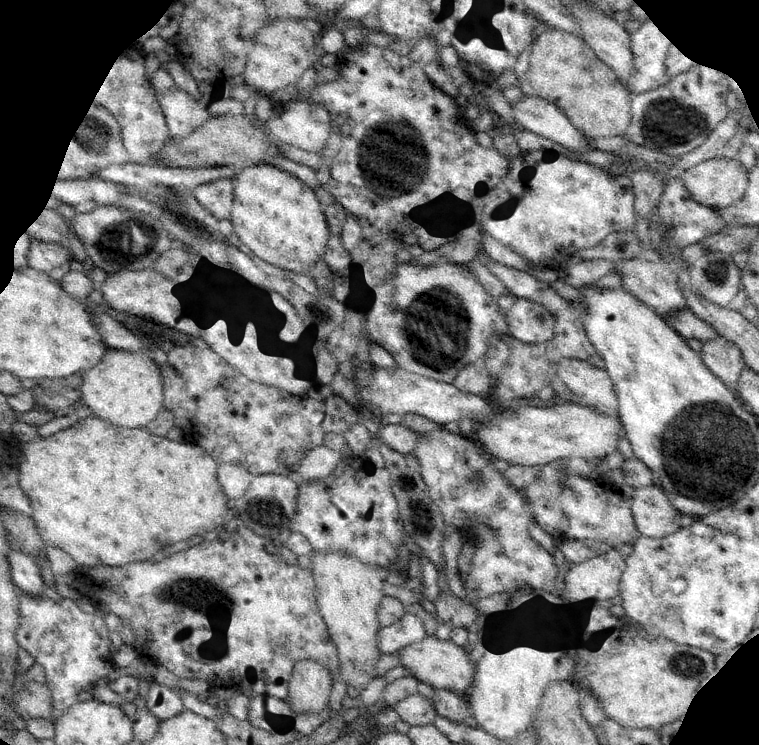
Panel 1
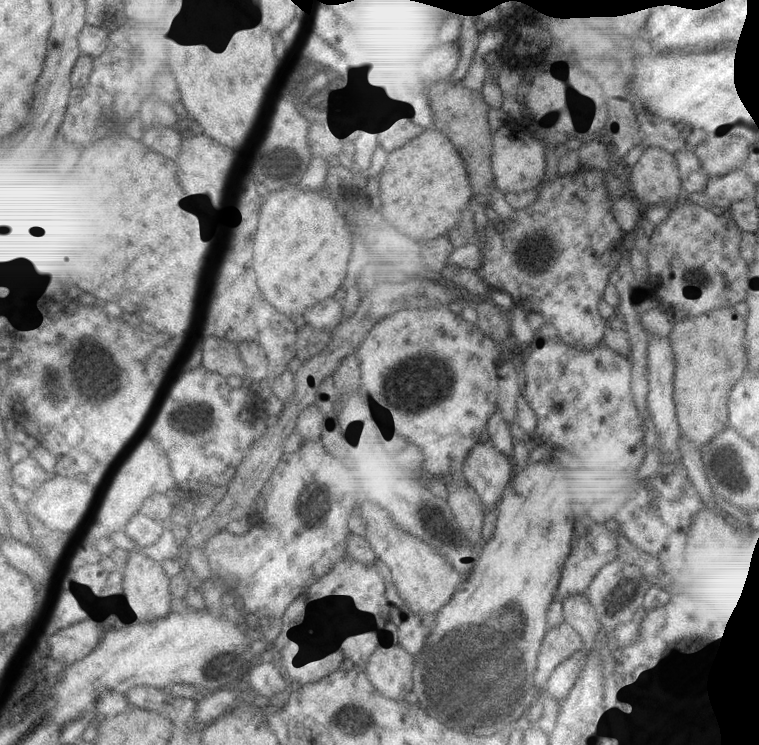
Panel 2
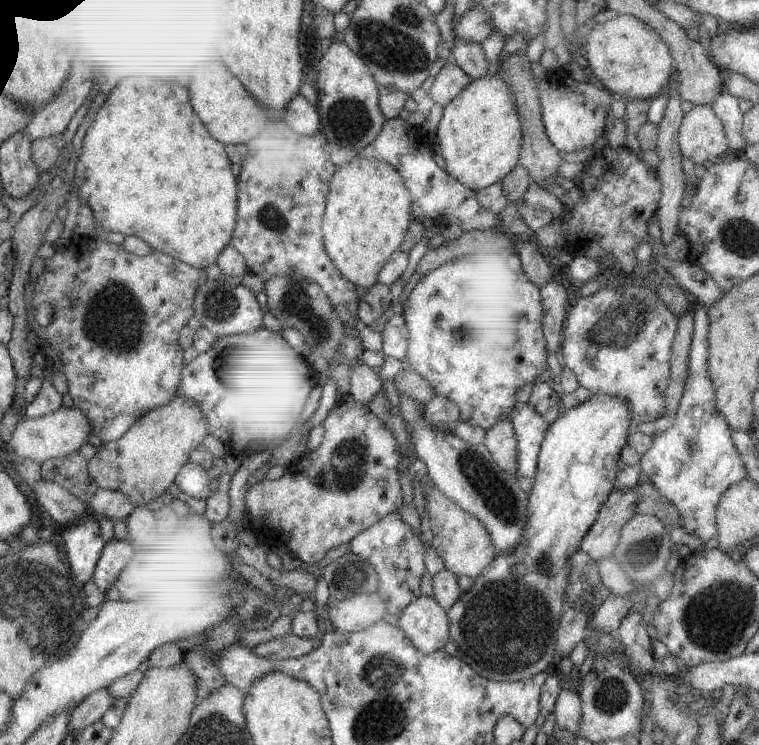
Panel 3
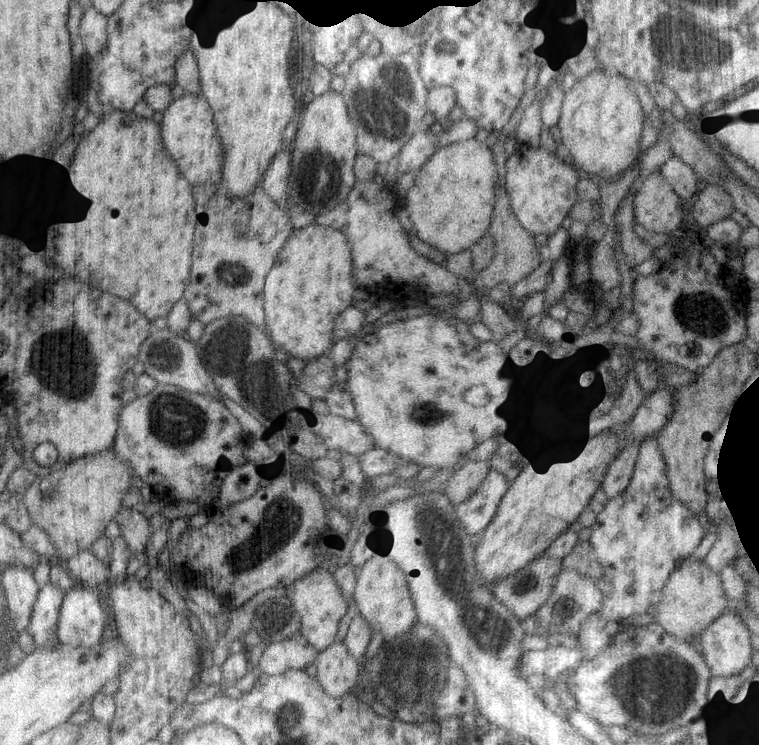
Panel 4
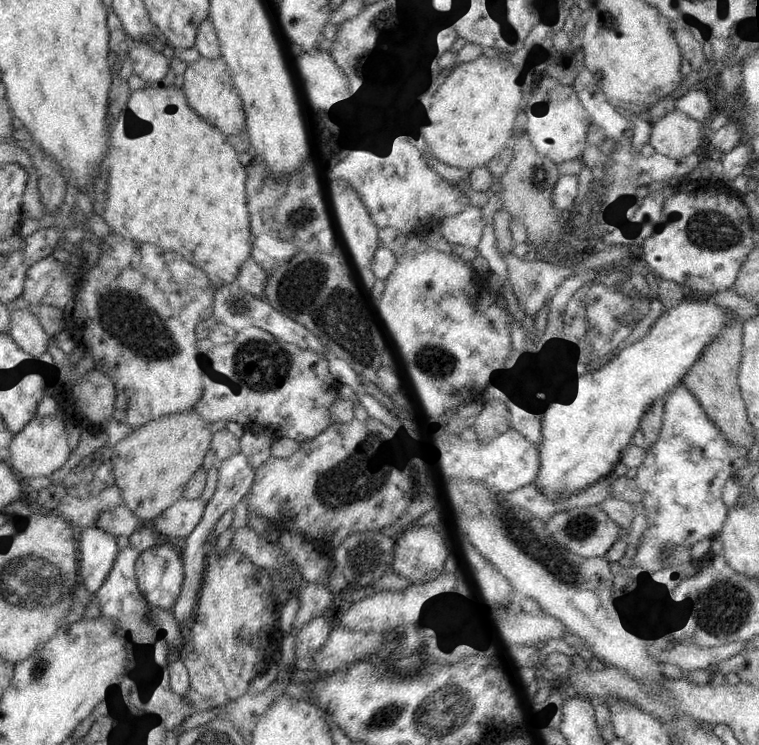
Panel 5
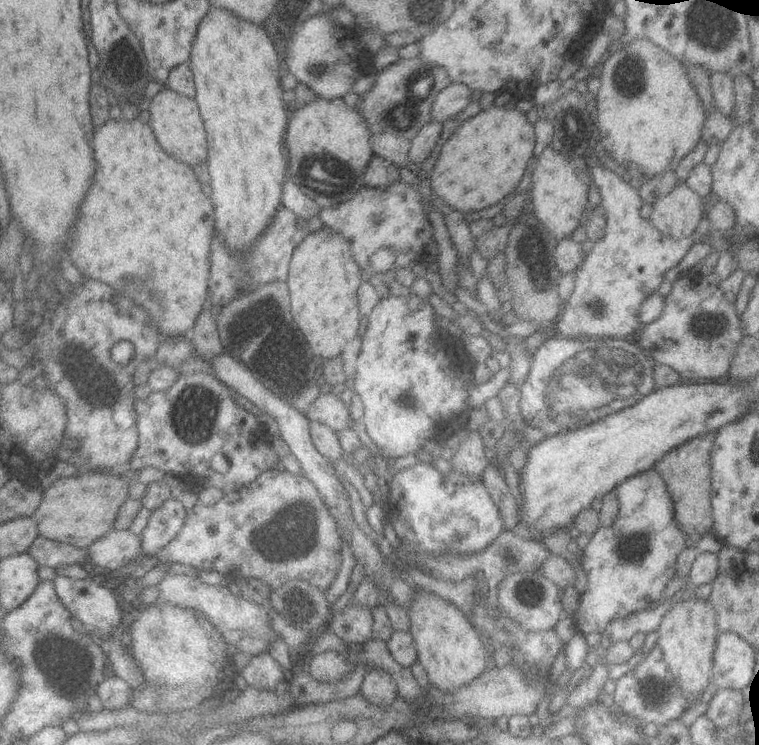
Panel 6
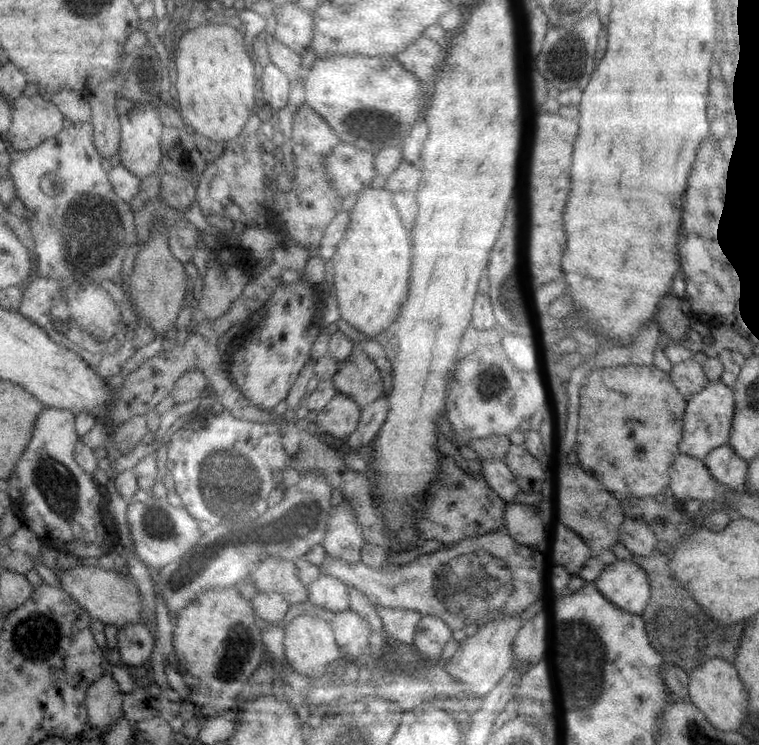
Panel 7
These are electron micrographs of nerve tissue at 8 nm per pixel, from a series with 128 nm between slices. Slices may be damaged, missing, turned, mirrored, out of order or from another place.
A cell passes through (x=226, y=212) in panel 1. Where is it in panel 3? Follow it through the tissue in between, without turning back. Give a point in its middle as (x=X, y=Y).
(x=449, y=81)

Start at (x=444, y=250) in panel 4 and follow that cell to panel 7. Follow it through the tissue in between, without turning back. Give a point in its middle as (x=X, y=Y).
(x=214, y=79)

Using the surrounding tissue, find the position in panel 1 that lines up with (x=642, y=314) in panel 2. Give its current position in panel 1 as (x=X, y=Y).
(x=500, y=108)

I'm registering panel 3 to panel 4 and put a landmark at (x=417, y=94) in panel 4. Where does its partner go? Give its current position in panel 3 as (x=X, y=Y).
(x=435, y=31)

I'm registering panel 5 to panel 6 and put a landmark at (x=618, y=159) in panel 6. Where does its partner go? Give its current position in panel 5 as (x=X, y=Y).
(x=610, y=92)

